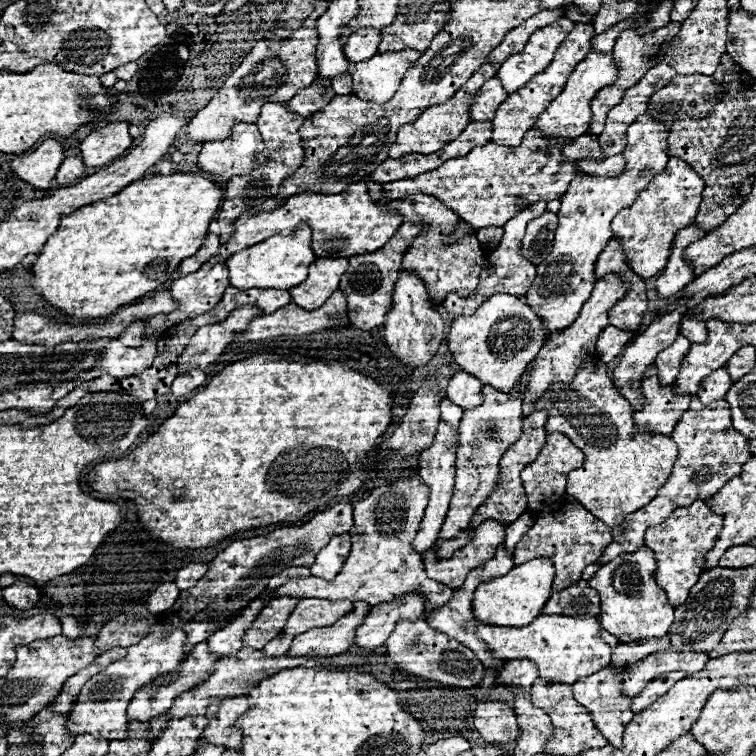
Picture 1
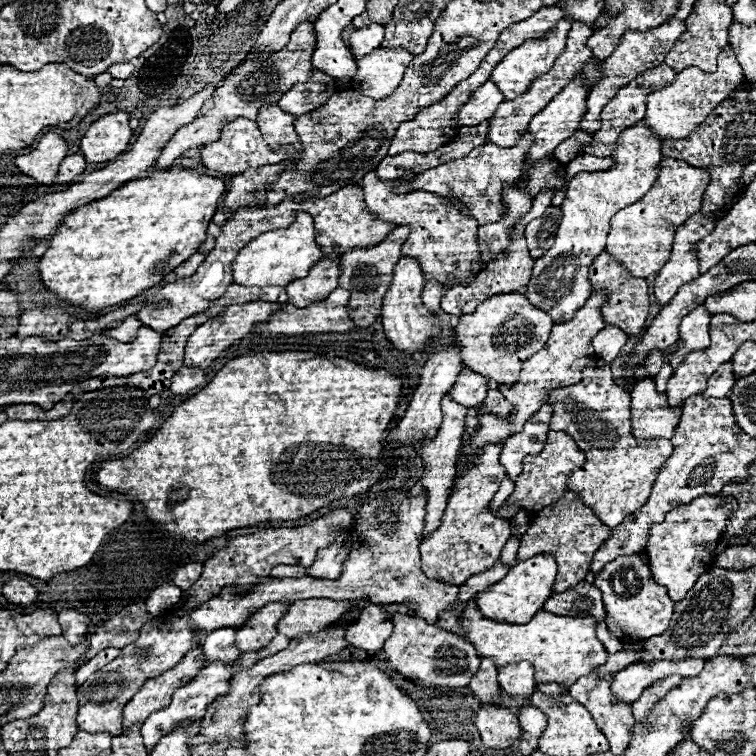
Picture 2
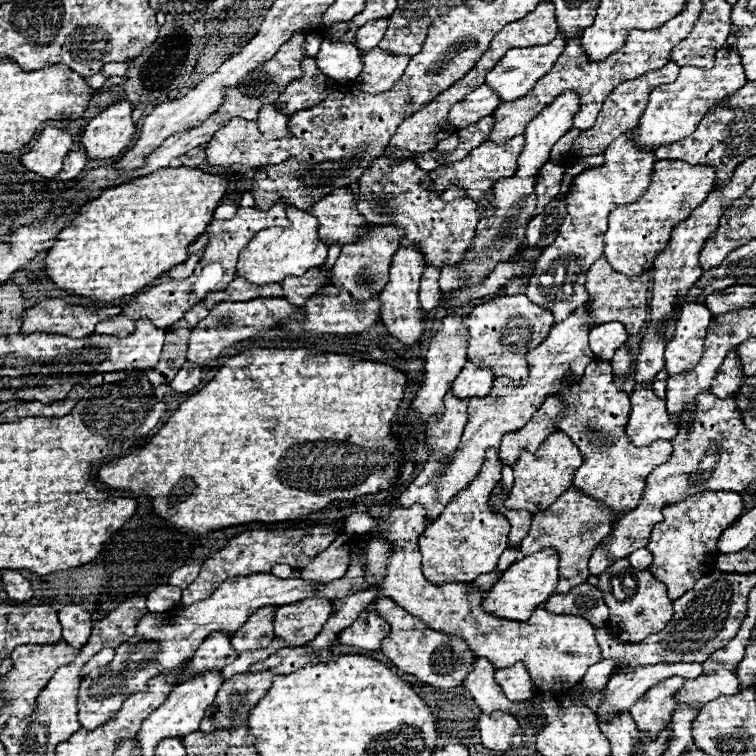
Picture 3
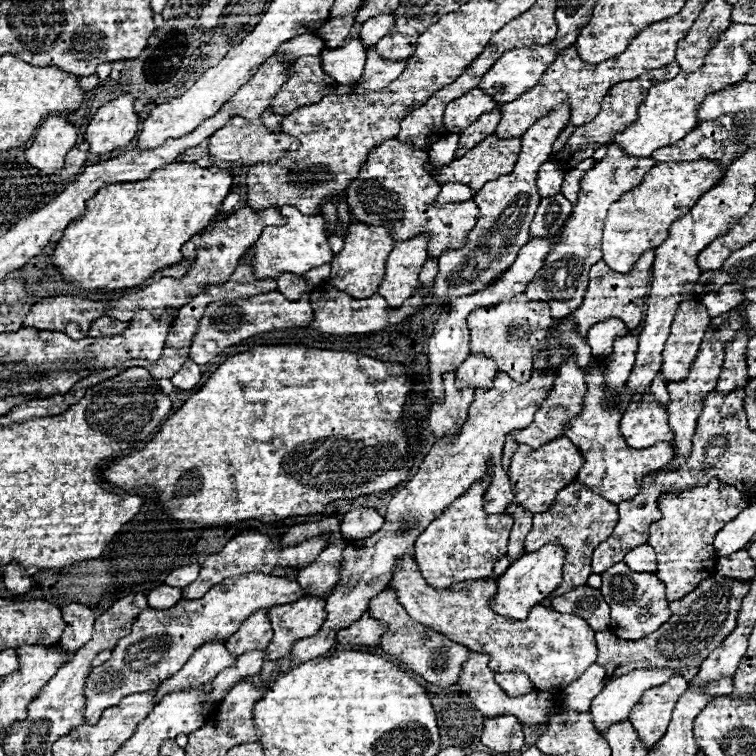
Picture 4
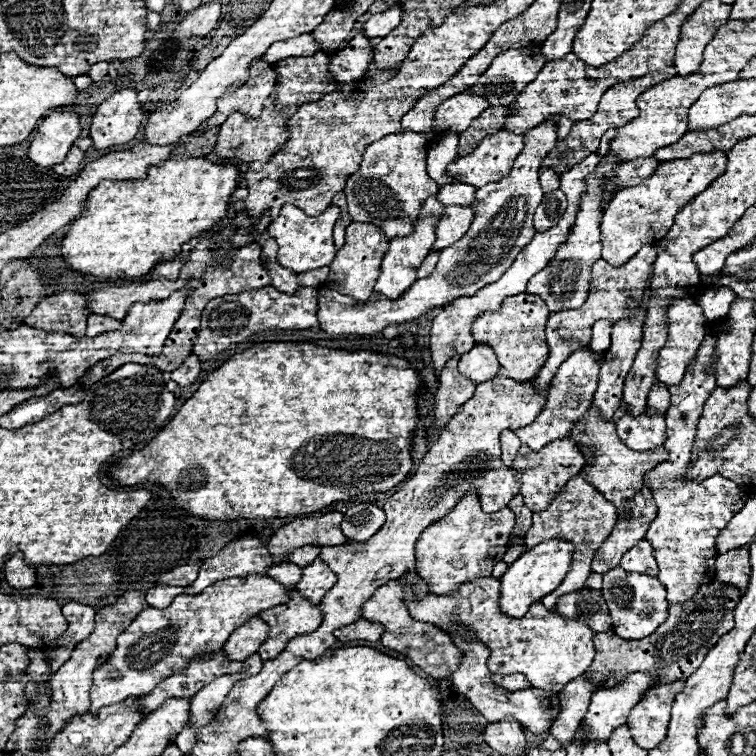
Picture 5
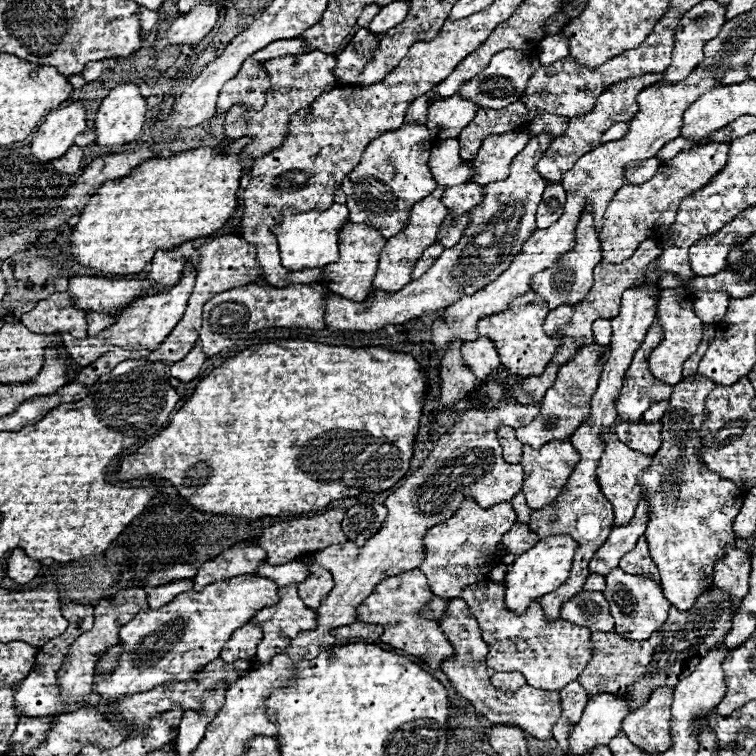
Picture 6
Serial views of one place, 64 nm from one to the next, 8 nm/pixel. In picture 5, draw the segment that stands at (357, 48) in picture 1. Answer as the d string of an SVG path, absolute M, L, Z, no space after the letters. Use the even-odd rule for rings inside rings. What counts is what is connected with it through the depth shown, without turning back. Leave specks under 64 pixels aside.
M400 6L396 8L390 8L386 12L380 12L380 14L374 14L362 28L364 36L366 38L384 38L384 34L390 34L390 30L394 30L398 24L400 24L400 18L402 18L402 12L400 12Z

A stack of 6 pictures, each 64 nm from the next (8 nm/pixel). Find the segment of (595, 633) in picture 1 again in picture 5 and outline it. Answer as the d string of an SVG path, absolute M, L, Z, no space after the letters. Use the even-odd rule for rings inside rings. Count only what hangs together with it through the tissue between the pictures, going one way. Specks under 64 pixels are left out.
M248 574L216 582L198 596L180 594L164 610L142 610L138 618L118 636L114 654L110 654L110 658L94 670L90 714L96 714L96 710L108 704L126 700L128 696L144 696L164 678L182 672L192 658L204 656L210 650L220 650L228 636L254 614L268 610L268 606L288 602L288 590L292 588L294 586L284 586L266 574ZM476 578L472 584L462 584L452 594L434 594L428 592L422 598L416 598L412 588L406 588L404 602L418 622L428 622L448 634L452 634L452 626L470 628L466 632L468 638L478 638L478 642L490 648L488 668L490 672L524 674L534 688L546 692L560 692L570 680L582 676L594 658L594 642L592 630L582 622L568 620L554 610L544 610L544 606L532 604L524 618L510 618L500 612L498 606L500 584L496 578Z

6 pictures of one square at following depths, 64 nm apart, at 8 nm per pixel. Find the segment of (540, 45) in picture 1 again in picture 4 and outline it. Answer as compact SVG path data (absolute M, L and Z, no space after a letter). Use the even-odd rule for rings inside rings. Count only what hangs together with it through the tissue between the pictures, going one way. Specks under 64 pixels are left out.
M552 44L546 46L526 46L526 48L514 48L514 50L506 50L496 64L484 74L480 88L484 92L488 92L498 106L508 104L512 100L516 100L520 94L524 94L526 90L530 90L532 86L536 86L536 82L540 80L540 76L544 74L544 70L548 70L548 66L556 60L558 50Z

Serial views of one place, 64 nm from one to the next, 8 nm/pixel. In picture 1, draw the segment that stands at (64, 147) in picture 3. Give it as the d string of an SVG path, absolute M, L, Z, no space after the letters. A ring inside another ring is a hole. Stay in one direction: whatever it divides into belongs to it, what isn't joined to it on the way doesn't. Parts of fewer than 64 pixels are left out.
M46 140L32 154L12 160L10 168L16 178L24 180L32 188L48 190L60 168L60 162L64 160L62 152L64 150L56 140Z

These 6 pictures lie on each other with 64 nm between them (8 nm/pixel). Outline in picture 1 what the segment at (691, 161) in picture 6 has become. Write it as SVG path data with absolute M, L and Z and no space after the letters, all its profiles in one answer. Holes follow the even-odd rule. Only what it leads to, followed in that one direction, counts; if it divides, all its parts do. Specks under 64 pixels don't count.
M670 158L666 168L652 178L652 182L642 190L636 202L630 208L624 208L612 220L614 236L620 236L624 254L632 266L632 270L640 278L650 278L658 274L670 256L670 244L678 230L692 224L692 218L698 212L702 202L704 180L682 160Z

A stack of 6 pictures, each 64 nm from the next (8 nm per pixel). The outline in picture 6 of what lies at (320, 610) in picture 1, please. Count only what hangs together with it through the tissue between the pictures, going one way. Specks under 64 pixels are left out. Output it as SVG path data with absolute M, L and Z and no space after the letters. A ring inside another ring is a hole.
M288 584L288 586L280 588L280 602L274 604L274 606L258 610L250 622L262 624L264 638L258 644L256 658L258 658L260 664L268 664L276 654L280 654L290 644L292 638L296 638L296 634L300 634L304 630L314 630L316 628L316 612L308 610L308 606L304 606L304 602L300 600L300 596L296 592L296 584Z

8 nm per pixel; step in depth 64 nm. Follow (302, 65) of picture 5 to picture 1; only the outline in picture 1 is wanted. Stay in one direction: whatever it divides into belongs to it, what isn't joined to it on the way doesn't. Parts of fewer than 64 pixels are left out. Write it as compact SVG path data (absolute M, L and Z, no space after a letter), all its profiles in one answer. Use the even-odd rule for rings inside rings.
M316 78L312 86L298 90L298 94L290 102L286 102L286 106L300 116L308 116L314 114L316 110L322 110L334 96L336 94L330 86L330 80ZM236 124L232 128L232 134L224 140L208 140L202 144L202 150L198 154L198 168L204 170L204 172L210 172L210 174L216 174L220 176L224 182L228 182L230 178L234 176L244 176L248 174L252 168L256 168L258 160L256 156L264 150L264 144L262 144L262 136L260 132L256 130L254 124Z

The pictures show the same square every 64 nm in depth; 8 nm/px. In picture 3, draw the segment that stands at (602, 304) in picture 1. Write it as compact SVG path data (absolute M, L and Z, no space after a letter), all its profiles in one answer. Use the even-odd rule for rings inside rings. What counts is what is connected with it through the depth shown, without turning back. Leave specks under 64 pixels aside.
M590 302L580 306L564 322L554 324L548 338L528 354L530 372L528 372L528 382L524 386L512 386L510 378L496 378L492 392L486 398L472 398L468 402L468 424L464 428L462 442L454 454L452 464L446 468L444 474L440 474L440 470L444 466L430 458L424 464L418 478L400 494L400 498L398 498L400 506L422 504L428 512L426 514L428 520L438 518L440 512L444 510L444 506L456 496L456 492L464 490L468 486L468 482L480 472L482 462L484 462L484 452L488 448L498 450L504 434L522 430L522 426L526 426L528 418L532 418L532 414L544 404L544 400L548 396L552 396L560 390L560 386L566 382L568 376L572 376L574 380L582 378L584 368L588 366L588 362L594 360L594 354L588 346L588 334L594 326L598 326L590 318L588 310L590 310Z

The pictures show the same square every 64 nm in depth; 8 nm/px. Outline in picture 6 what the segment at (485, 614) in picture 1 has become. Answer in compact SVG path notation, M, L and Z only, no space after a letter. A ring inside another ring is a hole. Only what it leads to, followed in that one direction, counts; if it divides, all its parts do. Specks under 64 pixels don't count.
M548 536L540 542L536 542L528 552L520 554L504 576L506 608L512 608L516 614L524 614L524 610L528 608L530 602L560 588L560 584L564 584L568 578L568 572L572 566L572 556L574 556L576 548L578 548L578 544L570 536Z

